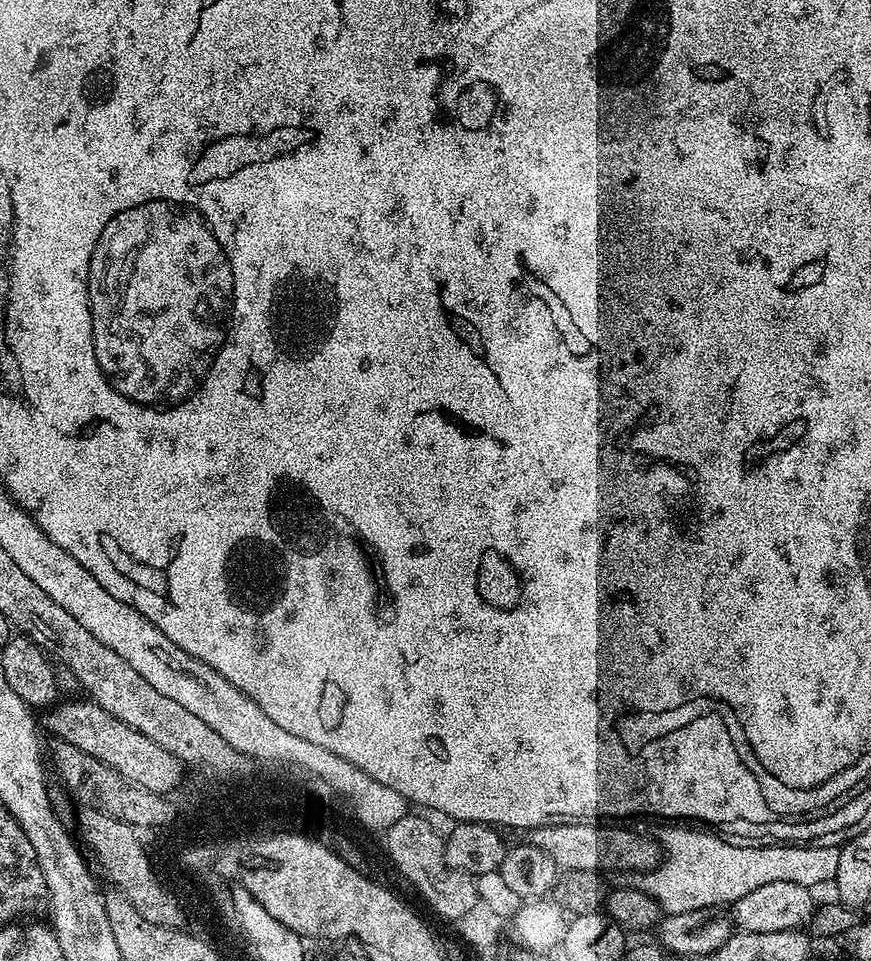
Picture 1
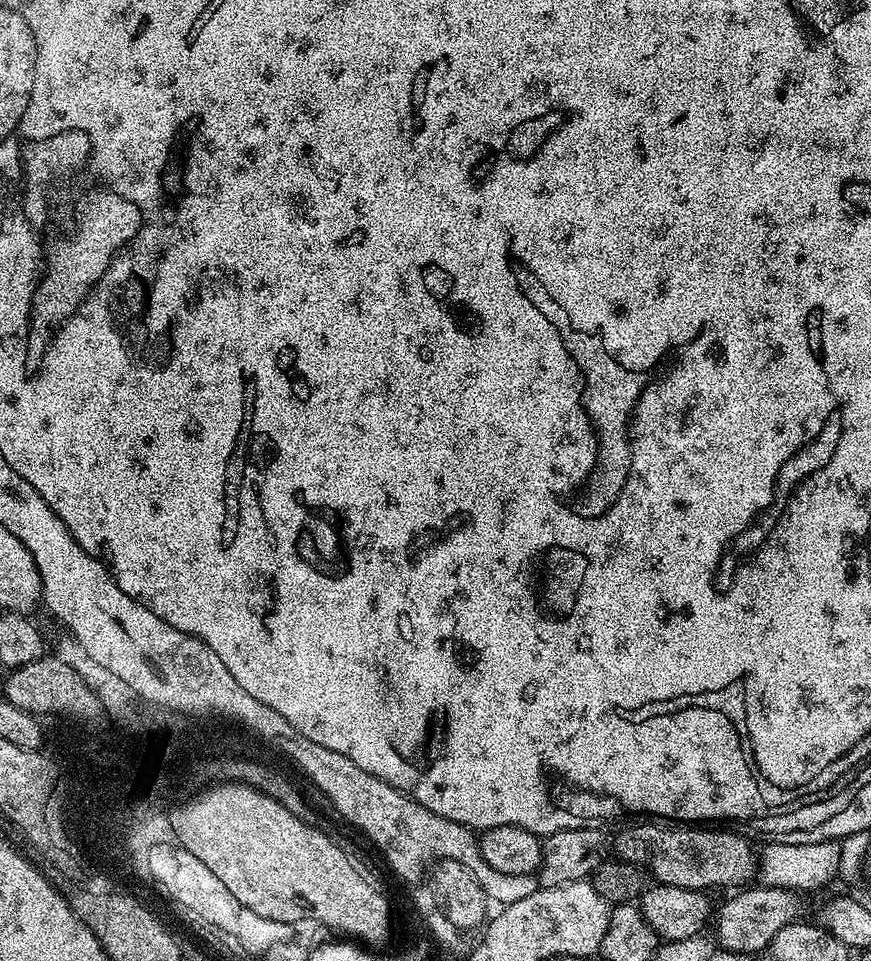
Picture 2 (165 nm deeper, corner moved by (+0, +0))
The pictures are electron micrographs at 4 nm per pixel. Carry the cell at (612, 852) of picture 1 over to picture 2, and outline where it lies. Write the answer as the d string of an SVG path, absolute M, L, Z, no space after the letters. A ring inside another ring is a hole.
M660 822L633 824L636 824L633 828L622 829L616 840L614 836L615 855L625 864L636 865L655 883L702 892L712 888L736 890L757 879L758 856L755 851L752 853L747 835L719 832L716 826L665 826Z

